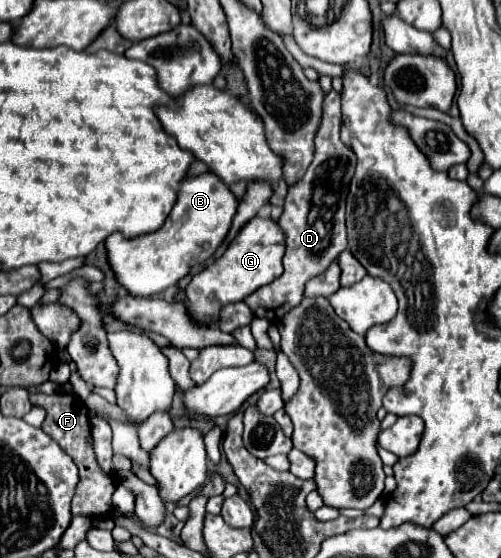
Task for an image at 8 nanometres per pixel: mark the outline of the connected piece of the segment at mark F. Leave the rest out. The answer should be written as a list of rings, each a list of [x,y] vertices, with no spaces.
[[[57,391],[53,395],[45,395],[45,393],[31,393],[29,401],[33,407],[41,407],[47,411],[47,417],[41,425],[41,429],[61,445],[61,449],[67,451],[67,455],[71,455],[71,459],[75,461],[75,465],[79,467],[79,483],[75,487],[75,495],[71,501],[71,509],[73,515],[87,515],[89,519],[105,519],[113,507],[111,497],[119,485],[119,477],[113,473],[103,473],[101,465],[97,463],[95,457],[95,449],[91,443],[91,429],[89,429],[89,411],[85,407],[85,403],[67,391]]]

